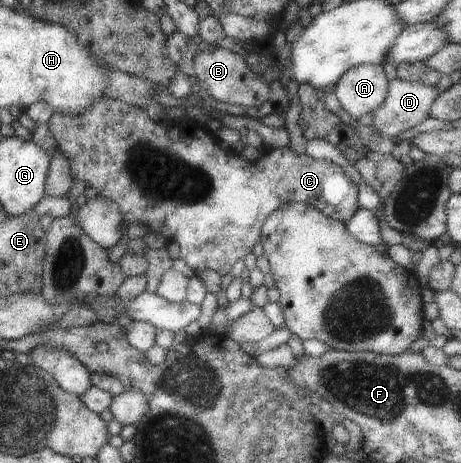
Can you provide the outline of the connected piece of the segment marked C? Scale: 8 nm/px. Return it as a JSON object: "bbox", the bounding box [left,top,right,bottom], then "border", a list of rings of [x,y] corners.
{"bbox":[46,97,359,276],"border":[[[103,97],[80,116],[56,111],[46,124],[58,141],[56,149],[68,157],[73,177],[85,180],[87,187],[96,189],[98,195],[117,203],[128,225],[143,223],[149,232],[159,237],[163,235],[168,243],[177,241],[180,257],[194,271],[215,269],[221,276],[229,273],[239,259],[251,252],[264,223],[281,205],[303,202],[341,222],[350,220],[359,208],[359,186],[332,161],[316,160],[307,154],[297,155],[288,147],[265,151],[259,161],[246,161],[242,154],[219,147],[209,133],[191,123],[157,123],[149,119],[144,108],[121,100]]]}

